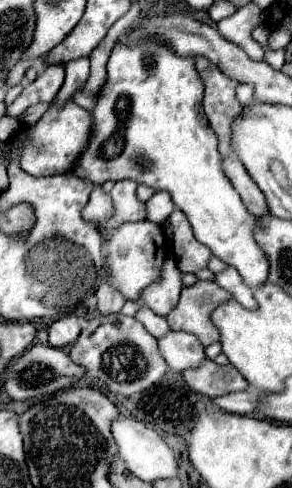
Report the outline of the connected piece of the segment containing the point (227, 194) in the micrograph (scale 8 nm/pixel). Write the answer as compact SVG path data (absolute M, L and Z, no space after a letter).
M133 27L121 36L111 51L107 63L109 79L99 95L97 107L93 109L93 135L87 151L79 157L73 171L79 177L89 179L93 183L133 179L157 191L169 191L175 205L187 215L195 237L203 245L207 245L215 257L235 267L249 287L255 289L267 283L269 259L253 237L257 217L247 211L245 203L241 201L241 195L237 195L235 187L229 183L229 177L221 167L223 155L217 149L219 139L215 131L209 127L209 121L205 119L205 111L201 105L203 81L195 71L195 61L191 57L175 55L157 38L143 38L134 45L128 45L125 40L131 29Z

